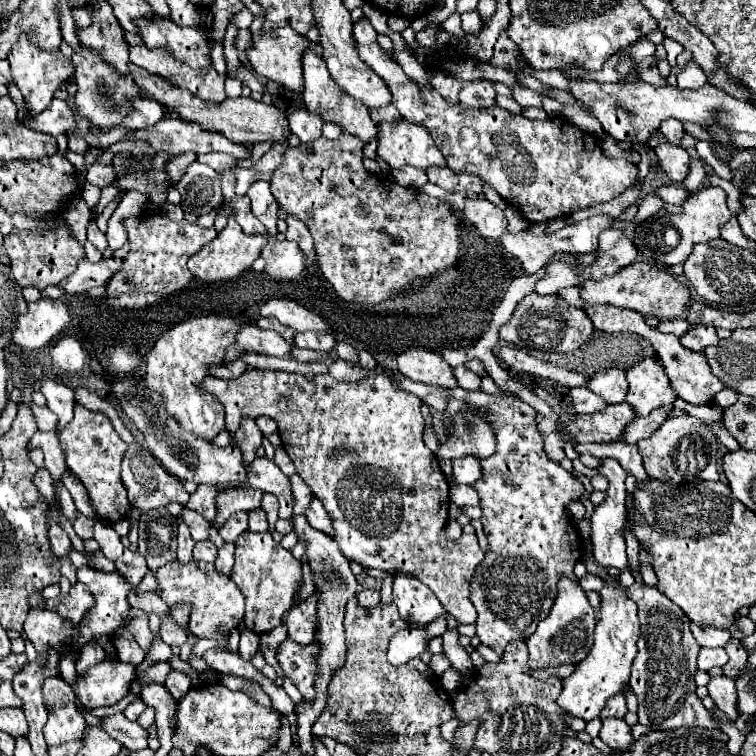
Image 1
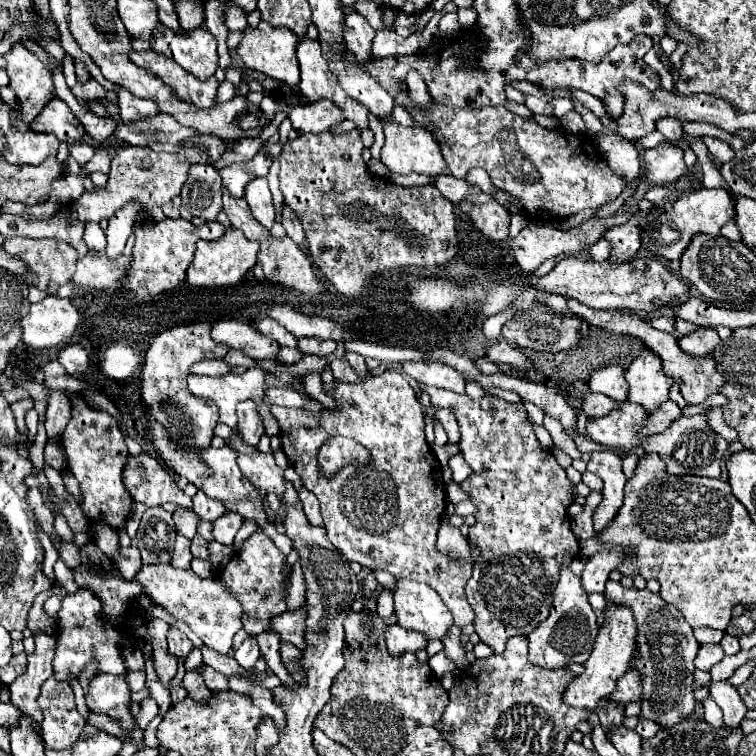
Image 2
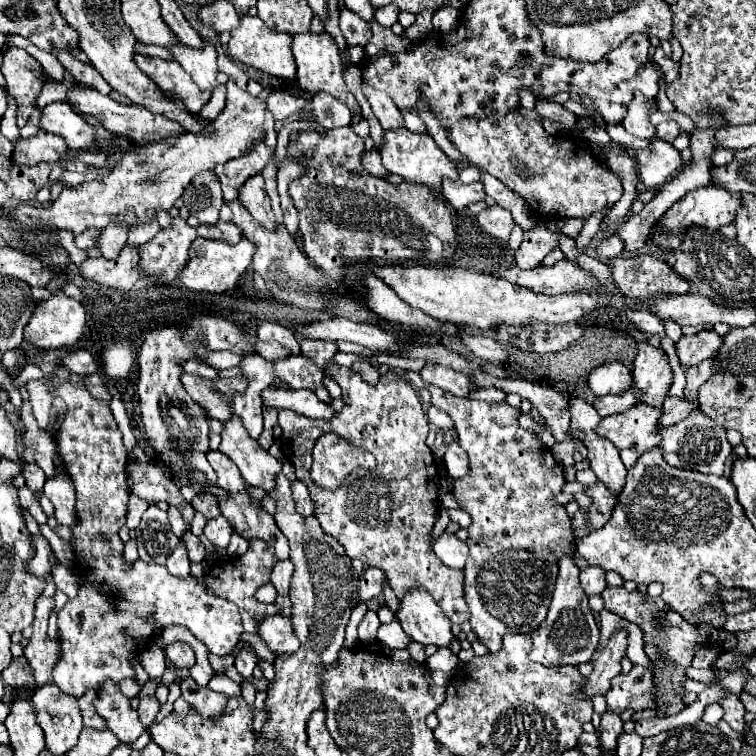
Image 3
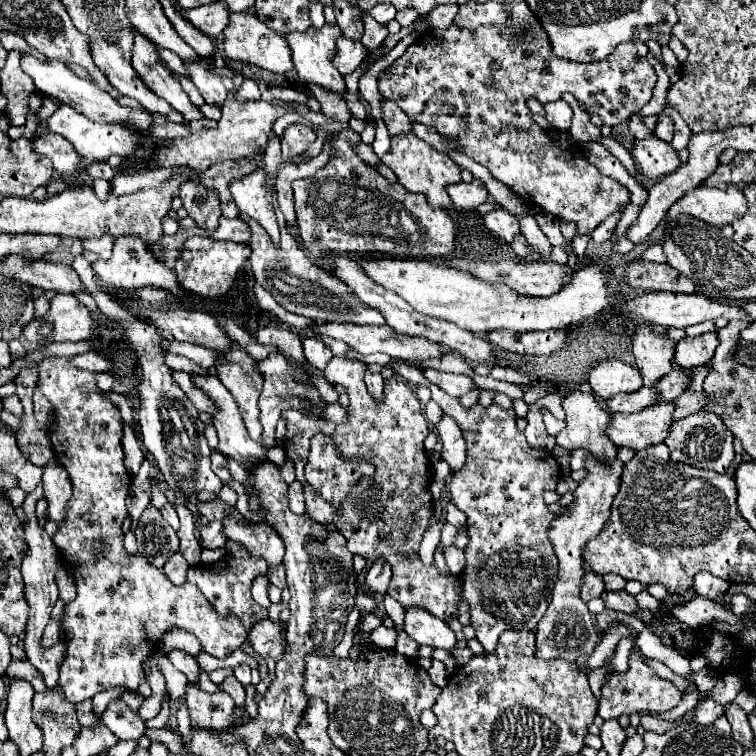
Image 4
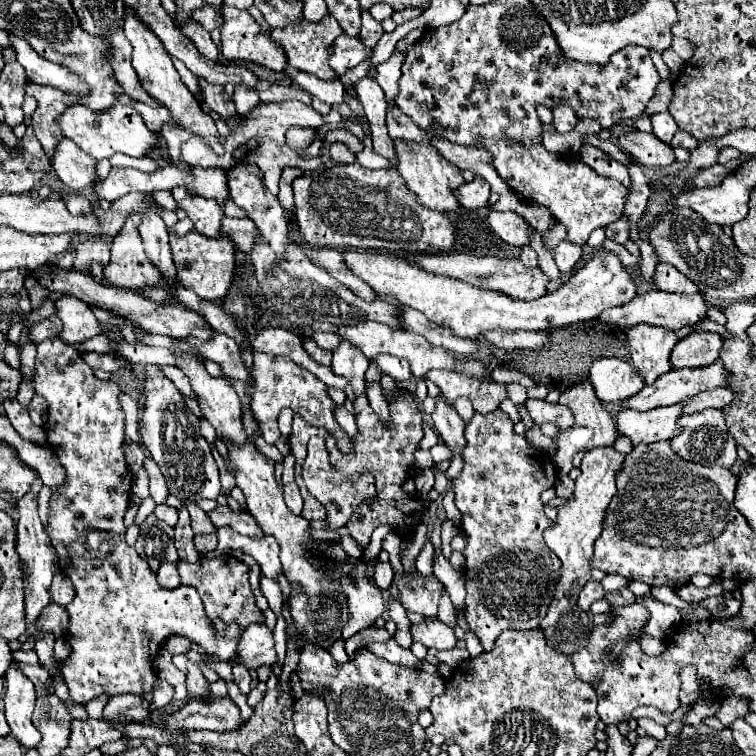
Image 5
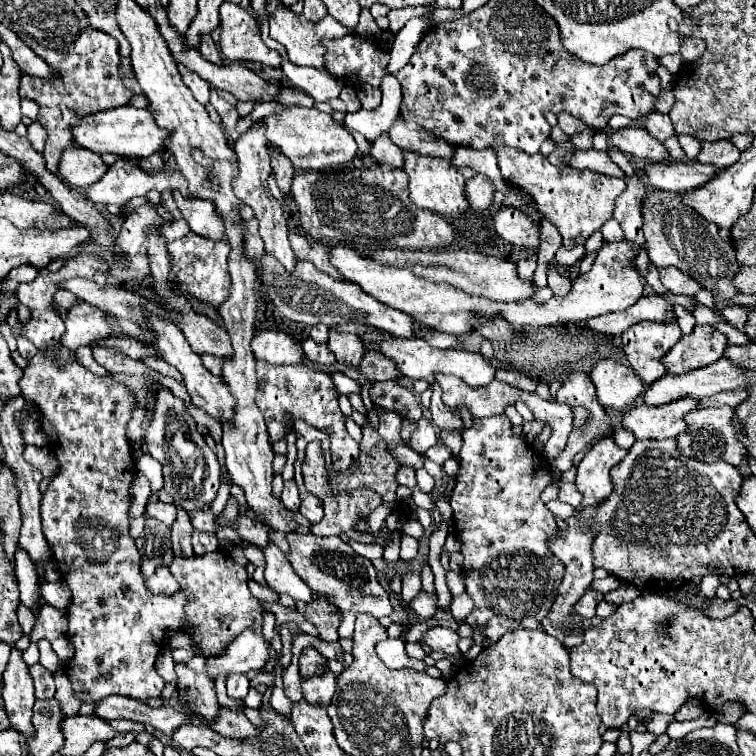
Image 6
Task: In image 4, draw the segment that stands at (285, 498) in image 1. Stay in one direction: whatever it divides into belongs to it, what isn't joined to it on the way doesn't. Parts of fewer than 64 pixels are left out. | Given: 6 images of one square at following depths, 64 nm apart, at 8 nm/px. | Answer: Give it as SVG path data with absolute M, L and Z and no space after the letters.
M192 374L192 382L216 406L216 410L210 416L212 416L214 428L218 430L218 438L220 438L218 450L232 456L240 464L244 462L244 458L266 458L266 452L262 450L262 446L248 436L238 404L232 392L220 382L220 378Z

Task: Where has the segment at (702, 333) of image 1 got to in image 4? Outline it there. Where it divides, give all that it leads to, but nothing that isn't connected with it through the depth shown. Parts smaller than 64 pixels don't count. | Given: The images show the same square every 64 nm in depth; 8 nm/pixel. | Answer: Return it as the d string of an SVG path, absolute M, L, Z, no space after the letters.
M708 332L708 334L702 334L702 336L694 336L694 338L686 336L676 344L674 362L680 368L686 368L686 370L710 364L718 344L720 344L720 340L718 340L718 336L714 332Z

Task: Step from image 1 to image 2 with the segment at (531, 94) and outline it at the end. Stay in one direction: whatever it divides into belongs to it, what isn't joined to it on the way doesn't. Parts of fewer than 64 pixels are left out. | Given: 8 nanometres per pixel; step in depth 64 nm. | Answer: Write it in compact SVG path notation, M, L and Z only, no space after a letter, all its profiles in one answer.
M526 96L526 106L534 112L534 114L544 114L544 116L554 116L554 108L548 100L544 98L536 98L536 96Z

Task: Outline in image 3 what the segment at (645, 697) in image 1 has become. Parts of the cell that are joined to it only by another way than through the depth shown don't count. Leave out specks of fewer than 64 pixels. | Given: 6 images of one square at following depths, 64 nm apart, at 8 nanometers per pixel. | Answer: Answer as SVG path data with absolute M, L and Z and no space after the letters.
M606 588L602 592L606 610L620 614L622 618L638 624L644 630L644 650L648 654L648 658L658 666L658 670L654 670L654 678L656 684L660 686L660 710L668 716L678 714L684 710L682 704L682 682L686 680L684 670L690 666L696 650L702 648L704 640L698 634L698 628L688 624L678 612L674 612L662 598L642 598L638 592L628 592L626 588Z

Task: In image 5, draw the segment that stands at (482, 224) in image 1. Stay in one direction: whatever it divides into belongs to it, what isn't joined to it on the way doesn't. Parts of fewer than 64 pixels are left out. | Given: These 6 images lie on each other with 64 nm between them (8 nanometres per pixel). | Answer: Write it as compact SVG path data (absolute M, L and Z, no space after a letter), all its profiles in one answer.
M490 212L488 214L490 228L496 236L500 236L504 242L512 246L528 246L530 244L530 232L532 226L518 216L516 212Z

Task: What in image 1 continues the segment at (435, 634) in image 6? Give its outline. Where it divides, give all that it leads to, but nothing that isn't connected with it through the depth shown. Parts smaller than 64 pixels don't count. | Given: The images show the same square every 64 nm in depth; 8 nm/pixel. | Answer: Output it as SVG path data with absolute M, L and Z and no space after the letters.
M406 574L394 576L394 604L400 612L400 618L408 624L414 624L414 626L428 626L436 618L446 618L446 614L448 614L446 608L442 606L442 602L436 598L436 594L426 584L422 584L416 578L408 578Z

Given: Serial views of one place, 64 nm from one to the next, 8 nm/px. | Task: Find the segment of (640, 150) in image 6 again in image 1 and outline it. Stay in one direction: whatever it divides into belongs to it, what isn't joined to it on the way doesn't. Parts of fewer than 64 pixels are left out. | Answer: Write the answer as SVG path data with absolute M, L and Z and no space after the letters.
M662 142L660 146L654 148L654 154L658 158L658 168L668 176L672 182L682 182L688 174L688 162L690 156L684 148L674 146L670 142Z

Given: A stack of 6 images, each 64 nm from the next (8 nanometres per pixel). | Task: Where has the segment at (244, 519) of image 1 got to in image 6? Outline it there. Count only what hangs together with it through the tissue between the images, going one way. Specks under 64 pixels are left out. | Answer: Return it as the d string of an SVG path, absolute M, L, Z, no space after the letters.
M194 530L194 532L192 532L192 546L194 546L194 554L196 554L196 556L204 556L204 554L208 554L208 552L218 550L218 540L214 538L214 534Z

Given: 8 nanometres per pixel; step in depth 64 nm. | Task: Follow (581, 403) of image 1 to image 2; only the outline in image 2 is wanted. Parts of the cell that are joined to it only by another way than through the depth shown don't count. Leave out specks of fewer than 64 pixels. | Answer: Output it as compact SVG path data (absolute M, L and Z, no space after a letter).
M594 392L584 394L584 402L582 402L582 410L586 414L594 414L596 418L598 416L606 416L606 414L610 414L614 410L620 410L620 406L622 406L622 402L616 402L610 396L594 394Z

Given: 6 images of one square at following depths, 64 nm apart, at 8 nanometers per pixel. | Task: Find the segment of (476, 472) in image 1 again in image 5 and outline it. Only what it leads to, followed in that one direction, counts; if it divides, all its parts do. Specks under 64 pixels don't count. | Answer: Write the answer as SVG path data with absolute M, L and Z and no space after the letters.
M442 396L436 398L436 410L432 414L432 424L450 450L464 448L464 428L466 428L464 420L458 416L454 406L446 404Z

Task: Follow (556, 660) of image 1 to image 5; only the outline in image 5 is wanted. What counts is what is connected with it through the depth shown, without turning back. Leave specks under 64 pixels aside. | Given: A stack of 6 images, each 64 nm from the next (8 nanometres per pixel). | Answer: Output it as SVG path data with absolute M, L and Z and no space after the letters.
M600 446L600 448L592 448L590 452L586 452L586 456L582 458L582 466L580 466L582 474L576 478L574 500L566 502L558 510L558 520L544 532L546 546L562 562L562 574L556 584L552 606L548 608L548 614L540 622L540 630L544 632L548 642L552 642L552 646L556 646L556 650L560 650L568 656L572 656L576 650L580 650L580 646L588 644L588 634L592 630L590 616L586 612L582 612L576 606L576 602L578 602L580 590L590 580L590 570L592 570L590 562L594 556L594 542L602 532L602 520L604 520L606 508L608 508L612 496L616 494L614 474L616 474L616 470L620 470L622 462L624 462L624 454L616 452L612 446Z

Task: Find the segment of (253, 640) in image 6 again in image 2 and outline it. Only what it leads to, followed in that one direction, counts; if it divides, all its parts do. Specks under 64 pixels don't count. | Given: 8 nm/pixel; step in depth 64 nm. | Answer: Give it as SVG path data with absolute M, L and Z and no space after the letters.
M304 606L294 612L282 612L270 618L270 630L280 636L280 642L292 644L296 648L304 648L304 614L300 614Z

